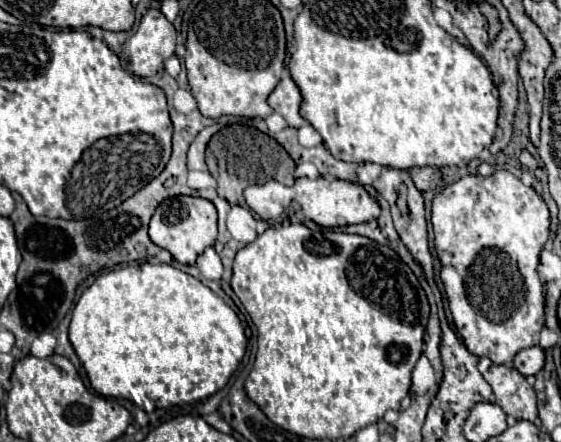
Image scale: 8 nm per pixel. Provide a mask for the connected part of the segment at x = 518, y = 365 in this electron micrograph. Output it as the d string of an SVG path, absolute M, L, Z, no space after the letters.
M540 347L522 349L522 351L514 357L514 369L516 369L518 373L522 373L524 377L536 375L542 367L544 367L544 351L542 351Z

